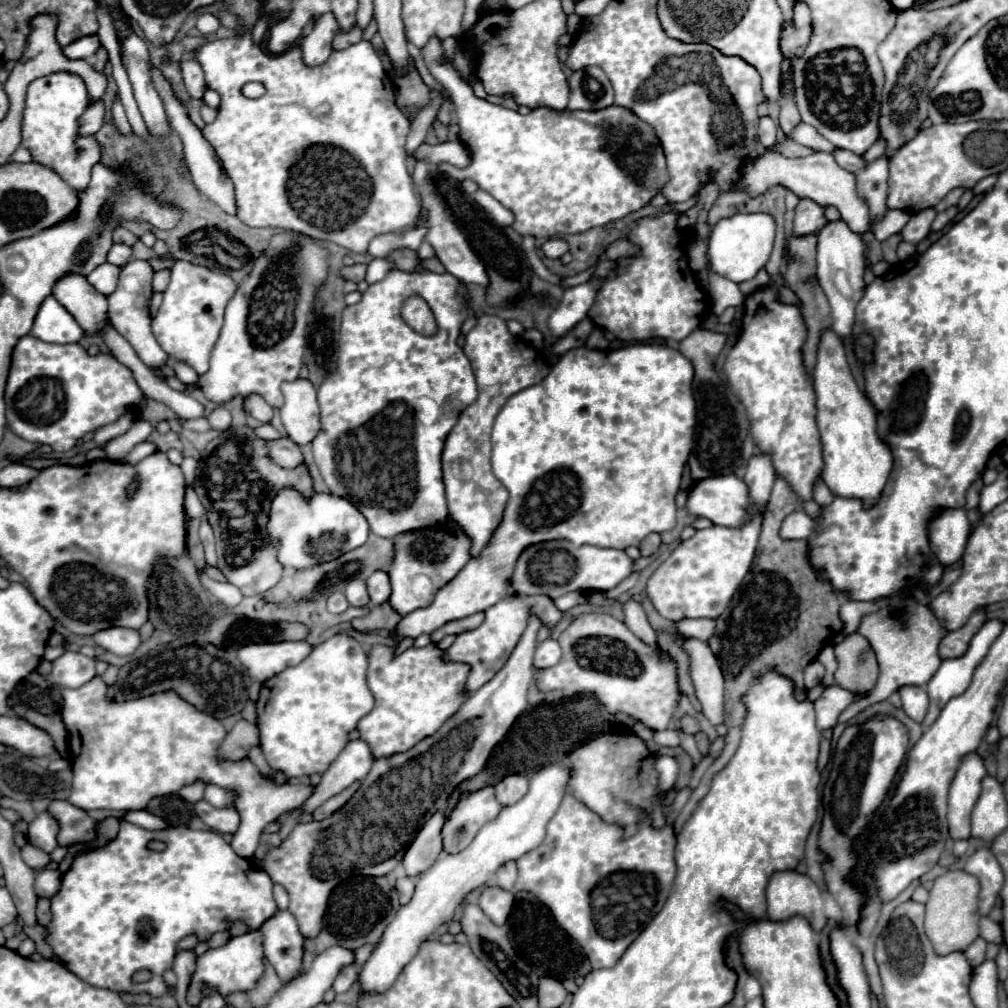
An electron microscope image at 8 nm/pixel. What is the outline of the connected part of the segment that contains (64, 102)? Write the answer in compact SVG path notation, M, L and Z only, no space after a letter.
M52 73L30 83L22 121L22 145L32 151L34 161L54 169L72 189L78 191L88 185L90 169L100 161L100 147L94 137L80 137L76 133L78 117L86 107L88 93L84 81L70 73Z

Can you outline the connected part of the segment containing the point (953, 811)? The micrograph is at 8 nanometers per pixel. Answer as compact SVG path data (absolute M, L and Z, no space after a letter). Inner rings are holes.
M970 753L962 759L948 795L948 831L952 839L970 839L970 815L980 797L980 781L984 779L984 775L986 775L984 763L976 753Z

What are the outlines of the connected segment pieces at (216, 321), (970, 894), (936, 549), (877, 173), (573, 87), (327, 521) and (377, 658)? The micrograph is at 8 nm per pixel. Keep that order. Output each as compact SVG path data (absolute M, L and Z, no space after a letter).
M176 261L172 267L172 279L166 287L166 297L158 309L158 315L152 319L152 333L160 347L170 357L186 361L198 375L204 375L224 323L224 307L236 293L236 287L238 285L224 273L186 261Z
M960 869L948 871L934 881L930 889L930 899L926 903L924 931L938 955L964 951L978 937L978 921L980 921L978 893L980 893L980 885L976 877Z
M946 509L930 521L930 549L942 567L958 563L970 535L966 509Z
M836 149L834 159L846 171L854 171L858 177L858 193L866 199L872 219L880 219L886 213L886 179L888 159L880 157L872 163L864 163L862 157L848 153L848 149Z
M600 67L578 69L570 77L570 103L568 109L604 109L614 103L614 91Z
M282 487L270 501L266 533L270 545L278 547L276 555L282 567L310 569L364 545L370 531L364 515L350 501L344 501L344 497L332 493L312 493L304 497L298 489Z
M434 643L422 649L410 647L402 655L394 655L394 647L374 645L368 663L368 687L376 705L360 719L358 731L360 739L370 745L374 757L388 757L412 749L418 741L436 733L436 729L440 729L440 725L466 701L464 681L468 665L444 663Z

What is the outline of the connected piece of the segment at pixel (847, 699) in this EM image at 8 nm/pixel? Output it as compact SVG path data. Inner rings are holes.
M830 685L814 703L816 723L820 729L832 729L838 723L838 715L854 701L854 695L838 685Z

